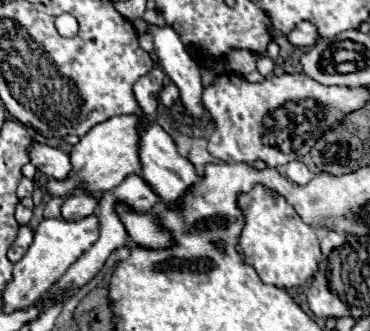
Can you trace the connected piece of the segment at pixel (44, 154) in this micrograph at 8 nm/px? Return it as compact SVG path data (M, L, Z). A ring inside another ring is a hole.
M32 142L28 148L28 156L30 162L48 178L56 178L56 180L64 180L70 172L70 160L68 154L64 154L58 148L52 148L48 144L40 144L40 142Z

